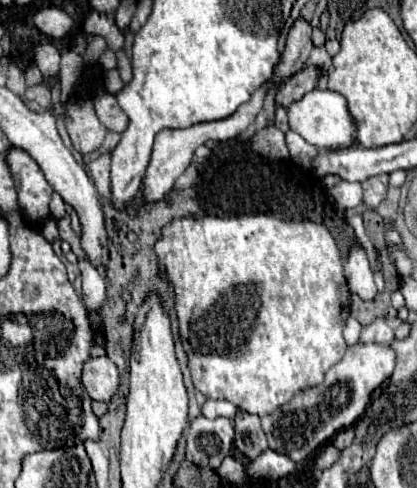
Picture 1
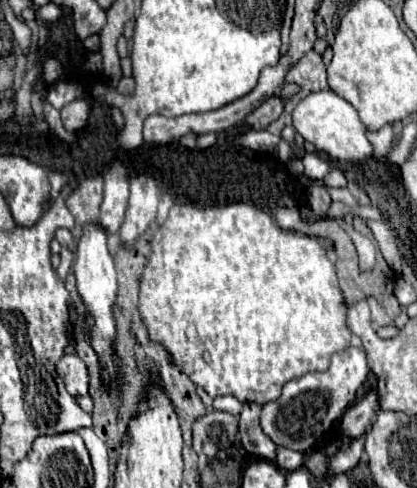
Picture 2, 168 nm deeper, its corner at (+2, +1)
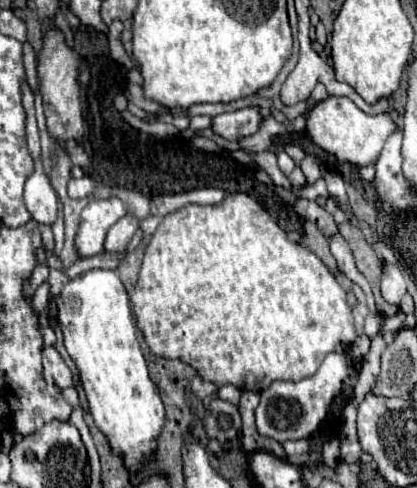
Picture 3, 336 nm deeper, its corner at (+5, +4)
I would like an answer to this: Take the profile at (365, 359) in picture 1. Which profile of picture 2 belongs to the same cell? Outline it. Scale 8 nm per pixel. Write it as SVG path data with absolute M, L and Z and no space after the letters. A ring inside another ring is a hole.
M349 347L331 357L331 365L323 373L307 373L301 379L293 379L283 387L281 397L271 405L263 405L261 429L265 435L281 447L307 453L315 447L321 433L325 433L333 421L337 421L343 411L355 401L357 389L367 381L371 373L365 349Z

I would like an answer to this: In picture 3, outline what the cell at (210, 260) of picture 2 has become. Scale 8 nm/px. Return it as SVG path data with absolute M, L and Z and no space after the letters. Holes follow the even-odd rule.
M232 194L230 198L226 198L218 206L186 204L180 210L164 216L158 230L150 238L150 244L146 246L146 254L144 254L144 262L142 262L142 268L138 274L138 282L136 282L134 292L132 292L132 304L134 304L138 328L140 328L144 340L154 356L170 358L170 360L174 360L174 358L184 360L186 364L196 368L196 372L204 380L214 382L216 386L234 384L240 390L262 392L274 380L296 382L296 380L308 378L318 370L318 366L322 364L326 354L330 354L336 348L336 344L352 344L356 340L354 318L352 318L352 310L346 302L346 292L336 282L334 274L324 266L324 262L314 252L306 250L304 246L300 246L296 242L290 242L286 238L286 232L276 224L276 220L272 220L268 212L260 210L260 206L248 194Z

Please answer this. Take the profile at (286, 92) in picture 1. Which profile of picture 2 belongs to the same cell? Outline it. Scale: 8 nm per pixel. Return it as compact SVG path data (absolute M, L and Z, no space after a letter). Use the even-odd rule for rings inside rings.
M273 95L247 117L247 123L255 129L265 129L269 123L273 123L283 113L283 107L285 107L285 101L279 95Z

